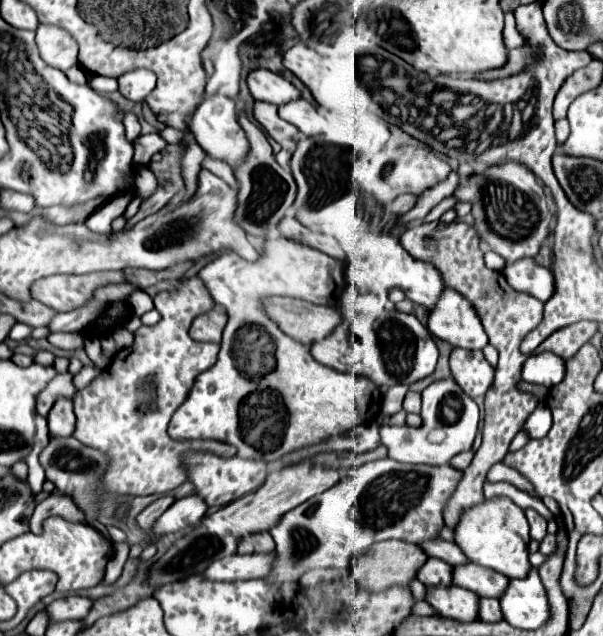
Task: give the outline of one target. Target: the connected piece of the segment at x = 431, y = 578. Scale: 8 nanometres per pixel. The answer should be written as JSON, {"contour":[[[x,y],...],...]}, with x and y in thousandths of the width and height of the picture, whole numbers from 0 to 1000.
{"contour":[[[710,877],[703,890],[693,896],[690,909],[703,921],[726,921],[726,918],[750,918],[750,890],[740,884],[730,884],[730,877]]]}

